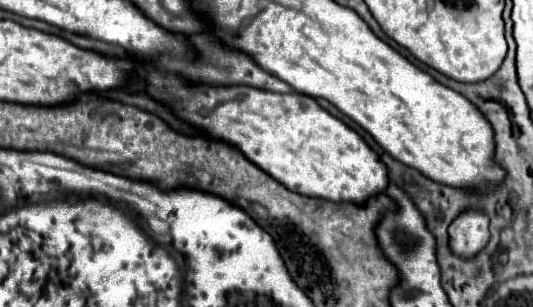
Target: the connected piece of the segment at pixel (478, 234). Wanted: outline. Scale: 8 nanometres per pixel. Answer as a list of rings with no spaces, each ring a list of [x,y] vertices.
[[[475,209],[461,211],[449,225],[449,243],[461,257],[475,255],[489,241],[489,217]]]

